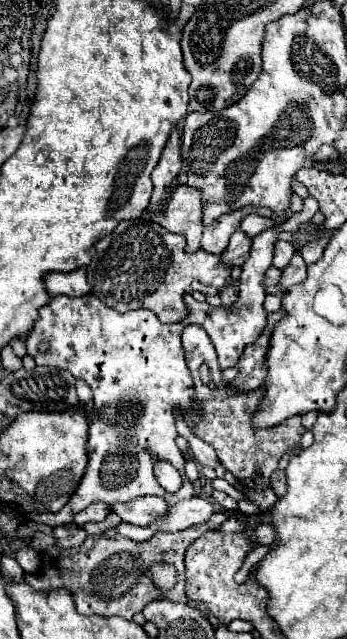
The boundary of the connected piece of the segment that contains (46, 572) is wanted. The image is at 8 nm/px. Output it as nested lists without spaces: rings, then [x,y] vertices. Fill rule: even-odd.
[[[212,514],[208,522],[190,526],[184,532],[160,532],[154,534],[146,542],[134,542],[120,534],[114,538],[108,536],[90,536],[84,540],[82,546],[62,550],[58,546],[50,546],[46,552],[42,552],[42,566],[36,574],[24,574],[24,580],[34,590],[58,590],[66,588],[76,604],[78,614],[82,616],[120,616],[126,620],[132,620],[136,612],[142,612],[142,608],[160,598],[170,598],[172,602],[186,602],[184,594],[184,552],[186,548],[200,538],[208,530],[216,530],[224,520],[228,520],[228,514]],[[150,562],[168,562],[176,568],[176,586],[168,590],[168,596],[150,580]]]

